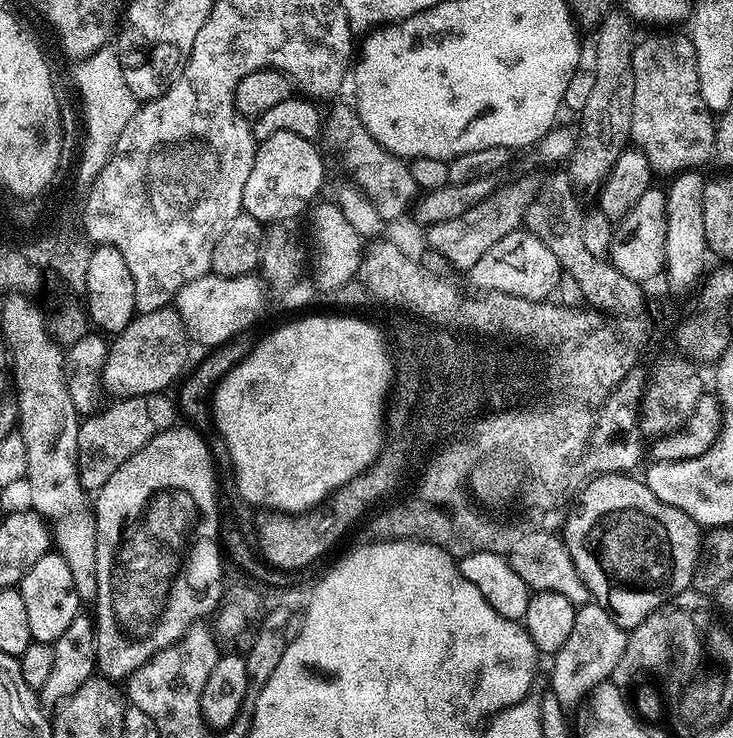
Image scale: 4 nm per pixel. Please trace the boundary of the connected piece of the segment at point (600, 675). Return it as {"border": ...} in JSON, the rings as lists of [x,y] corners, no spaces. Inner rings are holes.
{"border":[[[589,602],[577,607],[570,638],[566,638],[565,644],[551,657],[550,692],[557,696],[565,710],[572,710],[579,700],[587,701],[597,686],[611,677],[614,666],[618,666],[618,658],[622,658],[622,650],[626,650],[627,641],[628,632],[614,622],[603,606]]]}

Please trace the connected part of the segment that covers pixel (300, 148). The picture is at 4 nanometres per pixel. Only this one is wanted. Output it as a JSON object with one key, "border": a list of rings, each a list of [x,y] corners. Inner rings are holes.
{"border":[[[285,132],[270,134],[270,138],[259,141],[254,166],[250,166],[250,178],[246,178],[246,186],[242,190],[243,211],[258,218],[265,226],[292,222],[299,212],[307,213],[324,184],[324,160],[316,147],[313,141]]]}

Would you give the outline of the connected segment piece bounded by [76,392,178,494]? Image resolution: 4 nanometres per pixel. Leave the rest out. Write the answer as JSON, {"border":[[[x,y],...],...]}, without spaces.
{"border":[[[164,392],[142,394],[141,396],[125,396],[112,402],[109,408],[101,407],[91,416],[83,417],[78,430],[78,454],[76,461],[80,467],[80,481],[85,492],[94,494],[102,486],[106,486],[110,474],[126,462],[150,438],[162,434],[166,429],[173,427],[178,420],[178,404]]]}

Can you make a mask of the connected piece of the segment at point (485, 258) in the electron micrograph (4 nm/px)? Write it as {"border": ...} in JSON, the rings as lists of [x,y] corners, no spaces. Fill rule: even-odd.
{"border":[[[517,230],[506,234],[502,242],[494,242],[474,266],[467,269],[466,276],[477,288],[486,291],[502,291],[532,301],[547,301],[559,289],[562,269],[558,258],[532,232]]]}

